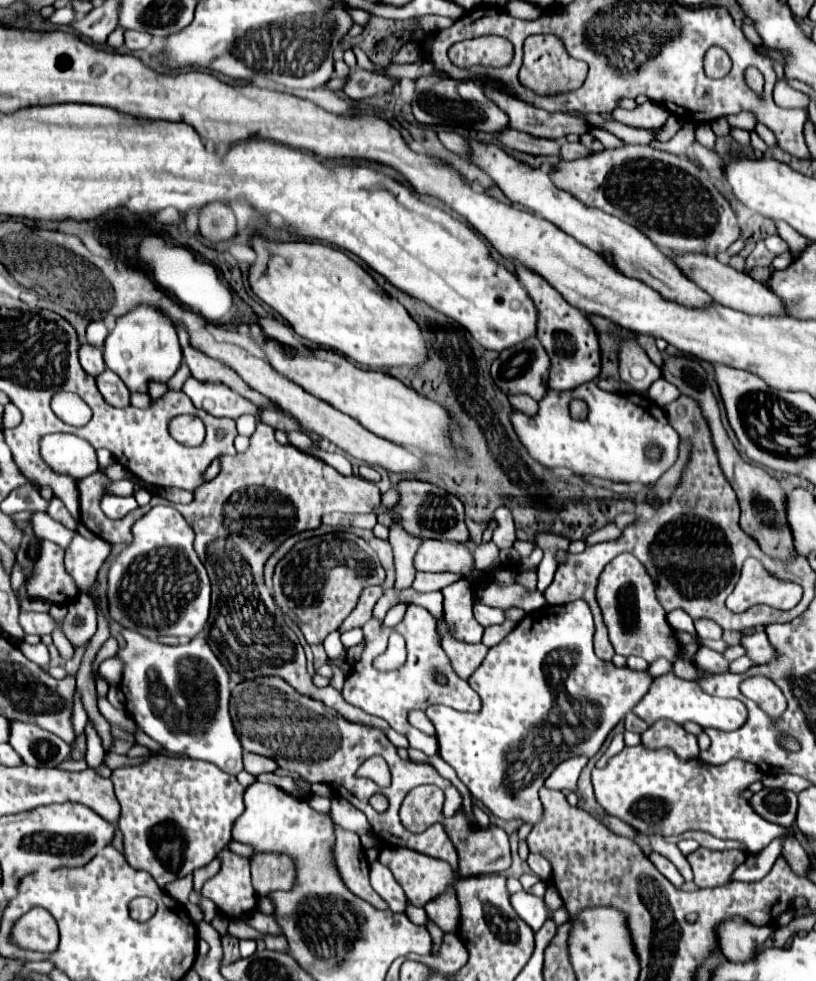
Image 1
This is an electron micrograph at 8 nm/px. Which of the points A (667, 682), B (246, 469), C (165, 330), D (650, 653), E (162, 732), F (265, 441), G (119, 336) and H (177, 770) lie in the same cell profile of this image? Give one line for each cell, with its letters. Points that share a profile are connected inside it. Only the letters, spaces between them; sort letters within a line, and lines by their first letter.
A
B F
C G
D
E
H

